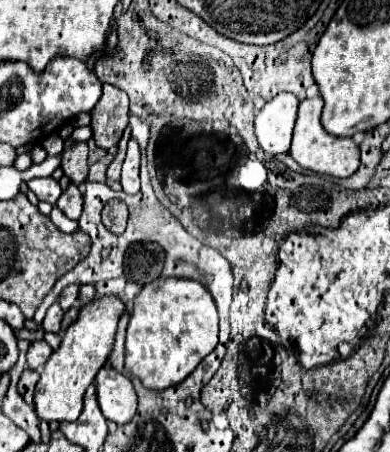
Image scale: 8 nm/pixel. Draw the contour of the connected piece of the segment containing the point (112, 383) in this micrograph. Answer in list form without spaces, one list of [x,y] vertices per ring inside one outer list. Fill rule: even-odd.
[[[103,366],[101,372],[97,372],[97,398],[101,412],[107,420],[113,420],[115,424],[127,424],[135,412],[137,412],[137,394],[131,384],[131,380],[117,370]]]

